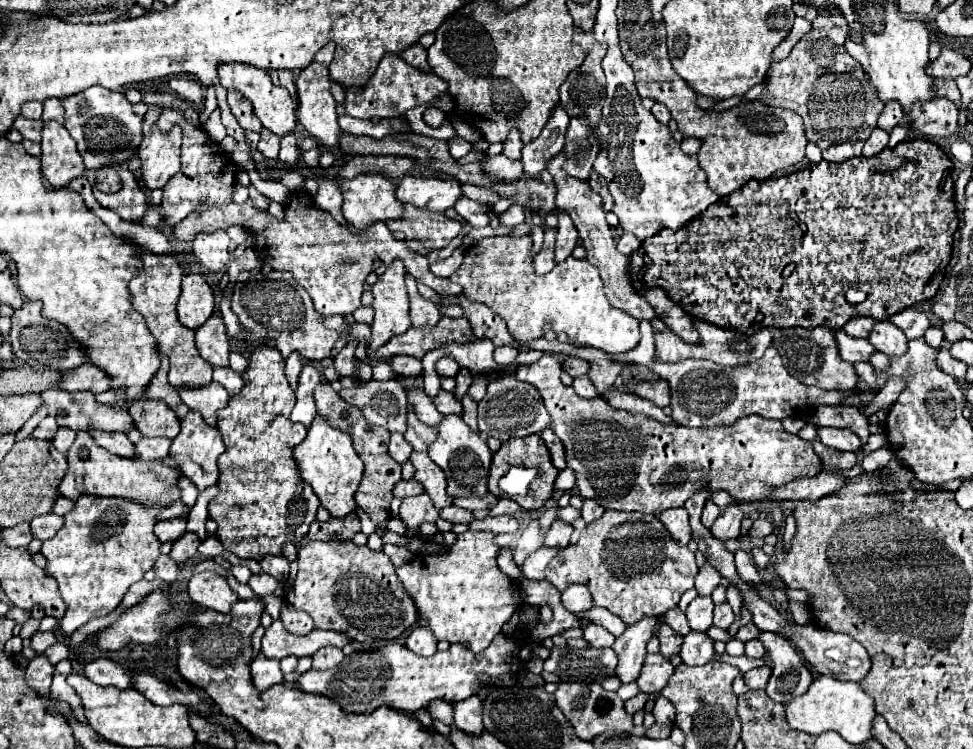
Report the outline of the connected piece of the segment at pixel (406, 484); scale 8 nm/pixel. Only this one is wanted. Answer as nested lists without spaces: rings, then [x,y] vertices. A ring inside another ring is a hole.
[[[402,479],[400,483],[396,483],[396,487],[394,487],[394,497],[400,497],[400,499],[404,499],[404,497],[412,497],[412,495],[420,495],[420,493],[424,493],[424,487],[416,481],[416,479]]]

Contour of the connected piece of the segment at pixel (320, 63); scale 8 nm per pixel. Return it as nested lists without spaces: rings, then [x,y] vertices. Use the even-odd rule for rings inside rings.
[[[334,43],[324,45],[316,57],[312,59],[310,67],[304,67],[304,71],[298,73],[296,77],[296,89],[298,89],[298,121],[302,123],[302,127],[316,139],[320,139],[320,145],[326,147],[334,147],[338,145],[338,137],[340,137],[340,127],[338,127],[338,115],[336,115],[336,101],[330,93],[330,75],[328,75],[328,65],[332,61],[334,55]]]

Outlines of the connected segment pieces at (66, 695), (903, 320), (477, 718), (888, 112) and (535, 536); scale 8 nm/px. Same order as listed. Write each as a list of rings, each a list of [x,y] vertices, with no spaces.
[[[56,670],[54,671],[53,681],[50,687],[50,696],[53,699],[62,700],[68,703],[74,711],[74,714],[76,714],[76,719],[82,723],[88,723],[84,715],[84,707],[82,707],[80,698],[76,691],[66,683],[66,678],[66,675],[62,675]]]
[[[908,307],[906,311],[900,311],[898,315],[892,315],[890,321],[900,327],[908,339],[918,339],[924,335],[924,331],[930,327],[930,321],[926,317],[926,313],[914,309],[914,307]]]
[[[472,695],[468,699],[462,699],[460,703],[452,703],[454,707],[454,725],[466,733],[482,733],[482,699],[478,695]]]
[[[888,101],[884,111],[880,113],[878,117],[878,127],[884,129],[884,131],[892,131],[896,125],[900,125],[904,121],[904,113],[902,113],[902,107],[900,103],[896,101]]]
[[[534,519],[534,521],[530,521],[530,525],[524,529],[524,533],[520,535],[520,539],[518,539],[518,545],[516,545],[516,549],[514,549],[514,561],[516,561],[516,565],[522,565],[522,561],[530,555],[530,553],[534,553],[536,549],[540,549],[540,547],[544,547],[544,531],[542,531],[542,527],[540,527],[540,521],[538,519]]]

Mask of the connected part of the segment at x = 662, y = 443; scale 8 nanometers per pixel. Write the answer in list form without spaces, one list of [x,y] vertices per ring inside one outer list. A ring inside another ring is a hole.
[[[544,355],[530,365],[520,365],[516,369],[516,377],[520,381],[532,383],[540,391],[546,411],[552,415],[550,429],[564,443],[568,467],[576,473],[576,487],[580,491],[580,497],[596,499],[604,509],[660,515],[664,509],[682,507],[684,501],[704,485],[708,485],[710,491],[726,489],[738,501],[762,501],[768,499],[770,487],[784,485],[798,477],[814,477],[822,471],[822,463],[812,445],[798,435],[784,431],[776,419],[760,419],[758,415],[748,415],[748,419],[738,419],[732,427],[712,429],[690,429],[676,423],[664,425],[654,419],[646,419],[638,427],[624,429],[620,425],[620,419],[614,415],[614,409],[610,409],[602,397],[578,397],[572,387],[566,387],[560,381],[560,361],[552,355]]]

